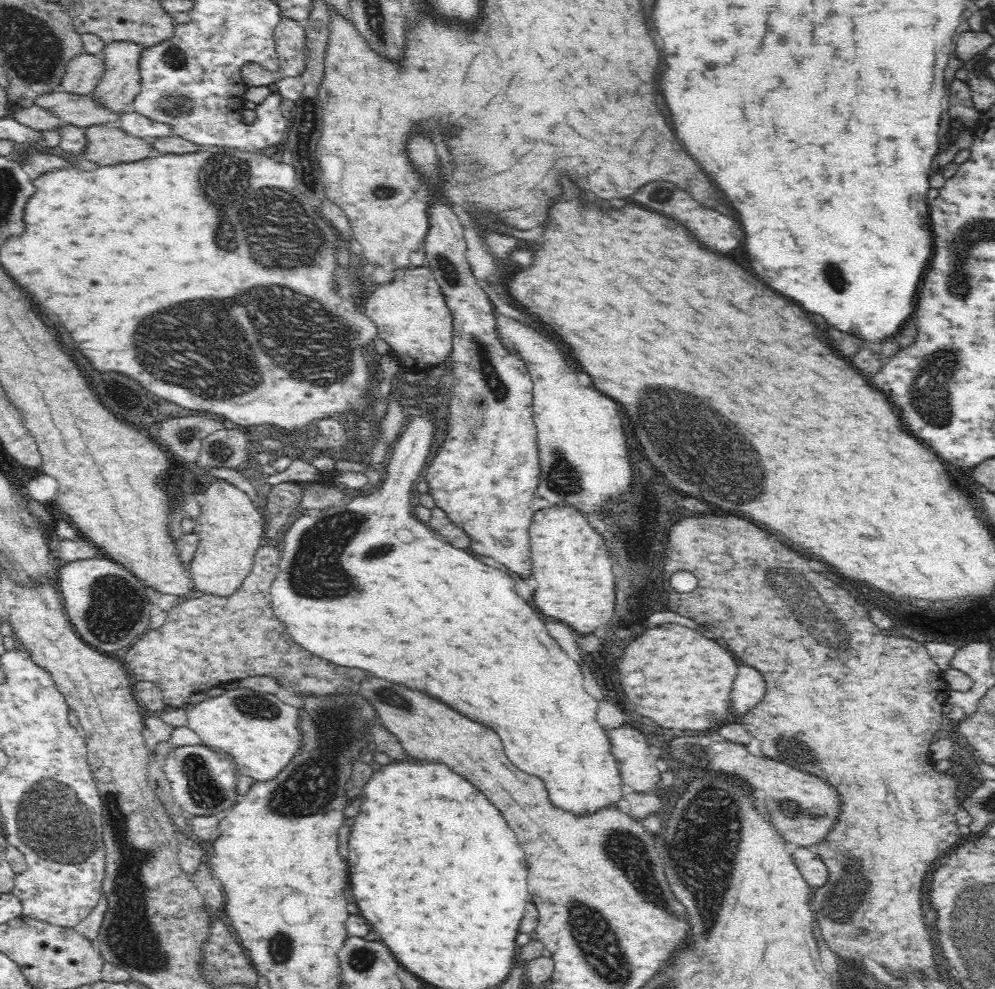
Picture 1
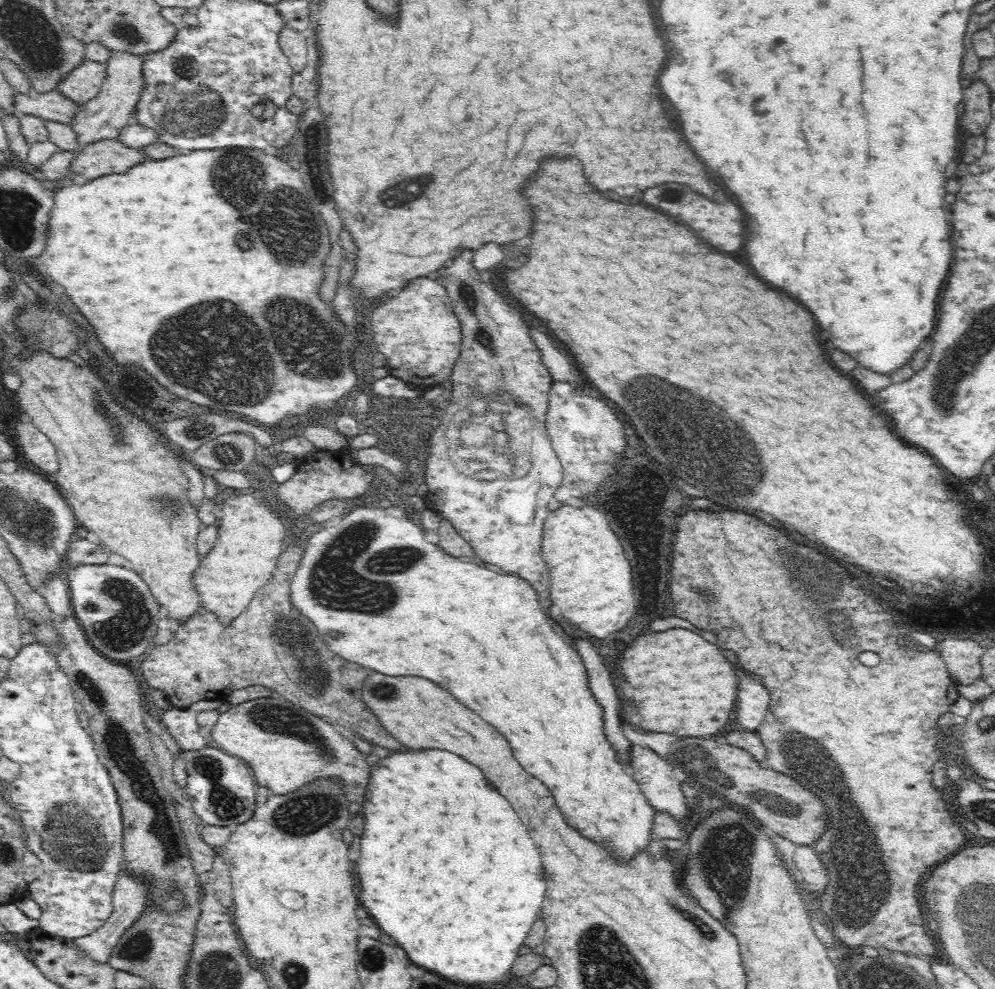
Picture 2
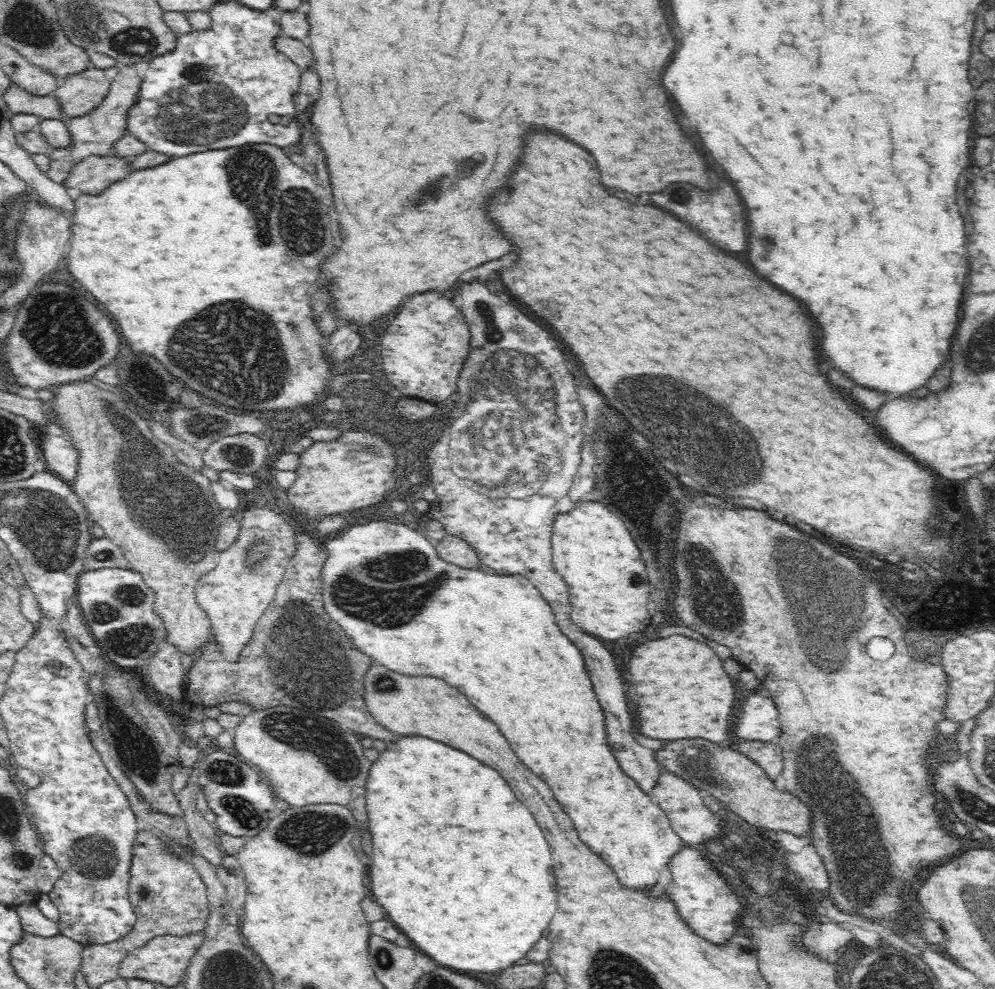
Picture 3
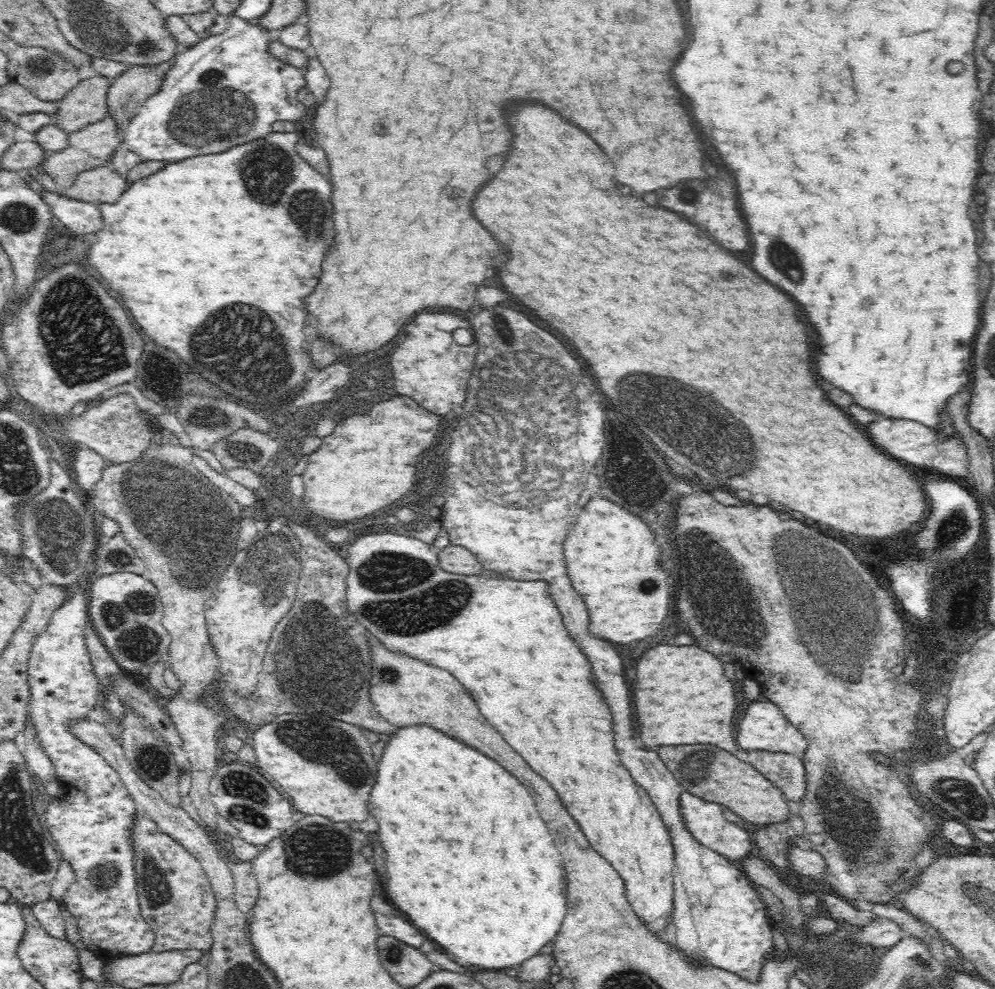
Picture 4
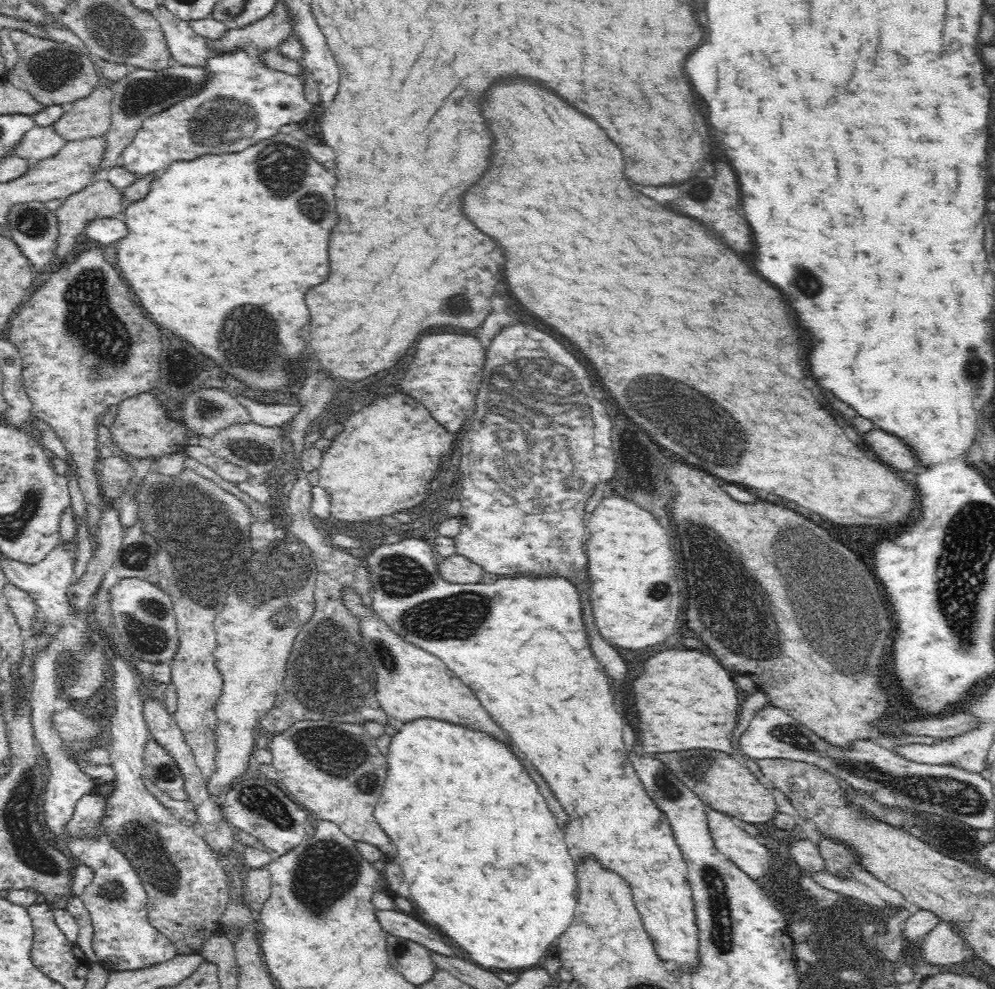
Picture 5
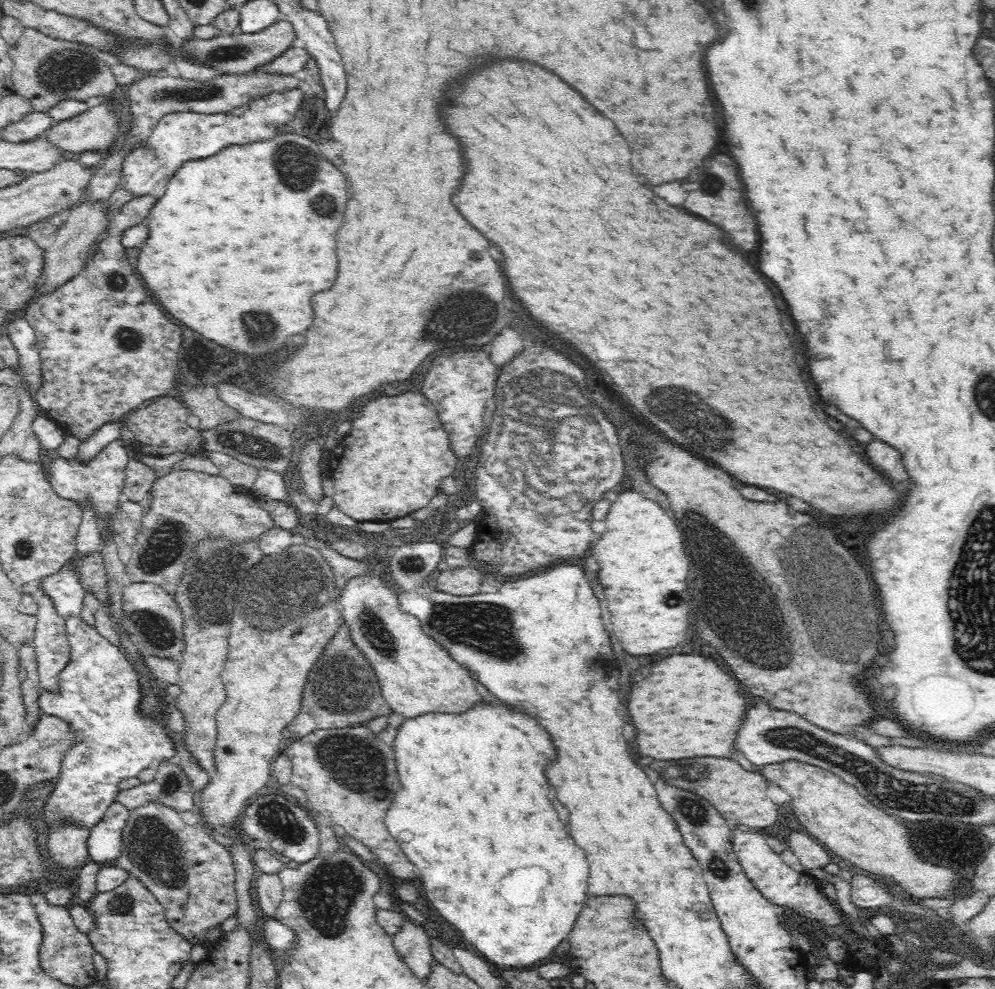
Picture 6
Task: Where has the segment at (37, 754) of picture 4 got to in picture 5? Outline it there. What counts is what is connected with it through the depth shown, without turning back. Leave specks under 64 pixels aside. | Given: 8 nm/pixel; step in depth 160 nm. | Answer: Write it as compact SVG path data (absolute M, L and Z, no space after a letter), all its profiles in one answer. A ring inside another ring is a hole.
M44 647L36 654L32 664L31 693L28 695L30 709L30 723L32 723L32 734L37 748L41 752L41 758L46 760L45 770L48 773L46 785L42 790L44 804L43 813L46 826L52 830L55 836L66 833L65 824L73 813L74 805L84 794L93 792L92 781L81 773L73 764L66 748L67 742L60 737L60 733L53 726L53 717L69 707L60 701L56 675L59 663L58 647Z

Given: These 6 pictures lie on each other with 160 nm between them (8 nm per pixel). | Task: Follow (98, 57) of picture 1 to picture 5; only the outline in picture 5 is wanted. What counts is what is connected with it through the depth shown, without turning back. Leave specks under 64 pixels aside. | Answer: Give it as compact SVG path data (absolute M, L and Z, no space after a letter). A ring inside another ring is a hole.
M103 81L86 98L73 100L72 110L64 112L52 126L65 141L103 135L110 126L112 95L109 83Z

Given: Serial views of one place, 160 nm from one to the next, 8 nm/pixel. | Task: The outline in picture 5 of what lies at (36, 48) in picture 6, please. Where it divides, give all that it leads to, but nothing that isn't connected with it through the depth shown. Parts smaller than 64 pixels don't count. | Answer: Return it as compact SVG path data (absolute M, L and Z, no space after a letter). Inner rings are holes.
M8 30L6 35L13 42L19 56L15 68L8 74L7 82L29 92L45 107L86 98L96 86L103 82L96 66L94 66L95 56L80 46L36 38L18 30Z

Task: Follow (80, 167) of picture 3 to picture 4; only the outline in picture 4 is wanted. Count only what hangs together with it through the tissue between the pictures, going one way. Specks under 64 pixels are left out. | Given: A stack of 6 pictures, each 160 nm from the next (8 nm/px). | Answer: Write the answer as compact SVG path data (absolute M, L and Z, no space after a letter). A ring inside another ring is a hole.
M110 163L80 171L70 188L61 189L62 196L94 204L116 203L129 186L126 177L113 170Z

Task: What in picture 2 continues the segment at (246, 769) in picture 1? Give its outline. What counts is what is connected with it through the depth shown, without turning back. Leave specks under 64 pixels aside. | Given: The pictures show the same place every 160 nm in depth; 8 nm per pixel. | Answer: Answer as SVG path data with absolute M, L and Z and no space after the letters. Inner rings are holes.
M278 696L254 698L254 700L246 700L242 704L236 704L236 706L230 705L226 712L218 714L216 724L210 728L210 736L213 740L211 745L226 754L245 760L257 786L264 786L275 795L286 794L286 792L298 788L302 782L308 782L308 780L312 782L314 776L329 777L324 774L336 774L342 780L346 780L346 784L350 786L360 780L360 770L362 770L362 784L368 784L370 766L366 764L364 756L350 744L352 742L350 737L340 734L326 720L322 720L322 718L307 712L303 707Z

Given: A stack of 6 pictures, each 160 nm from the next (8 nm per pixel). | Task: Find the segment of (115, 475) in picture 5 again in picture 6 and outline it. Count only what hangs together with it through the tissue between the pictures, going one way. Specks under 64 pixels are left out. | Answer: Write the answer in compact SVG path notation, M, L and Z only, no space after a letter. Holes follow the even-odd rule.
M135 458L128 459L122 471L123 483L119 496L130 502L142 502L157 480L156 472Z

